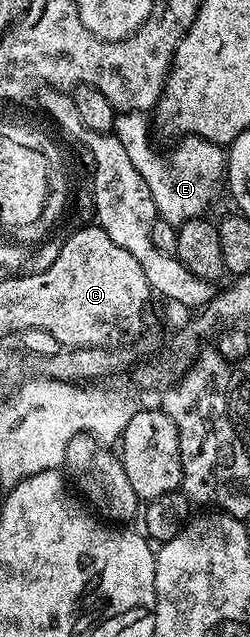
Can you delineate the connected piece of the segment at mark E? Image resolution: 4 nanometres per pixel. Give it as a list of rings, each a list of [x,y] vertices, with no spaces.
[[[118,112],[112,132],[119,143],[123,143],[131,163],[135,163],[135,171],[143,175],[143,183],[147,183],[147,191],[151,191],[151,199],[155,199],[158,218],[180,227],[185,221],[206,216],[210,212],[209,204],[220,195],[221,189],[223,193],[227,181],[226,150],[202,137],[185,135],[180,138],[177,165],[169,165],[168,159],[153,146],[145,120],[147,117],[143,113]]]

